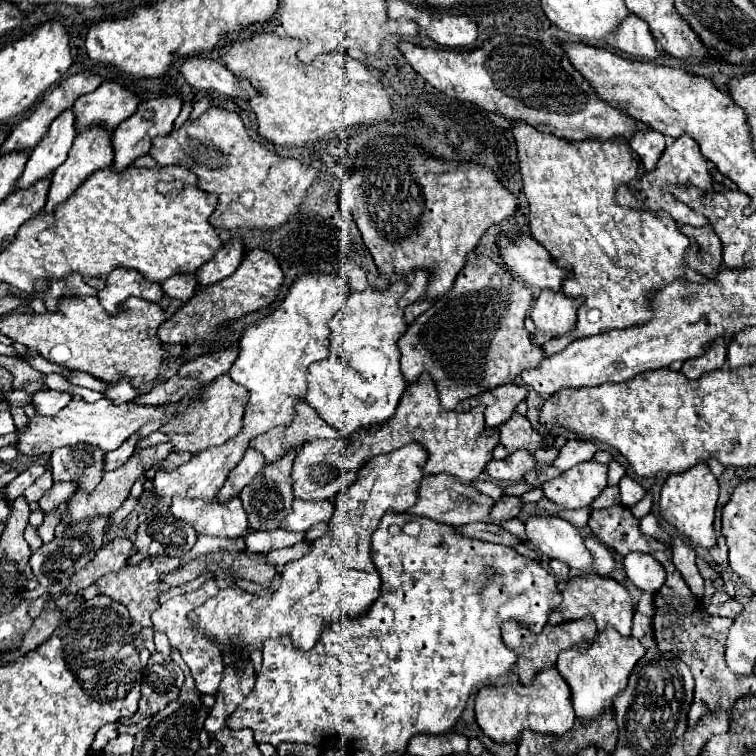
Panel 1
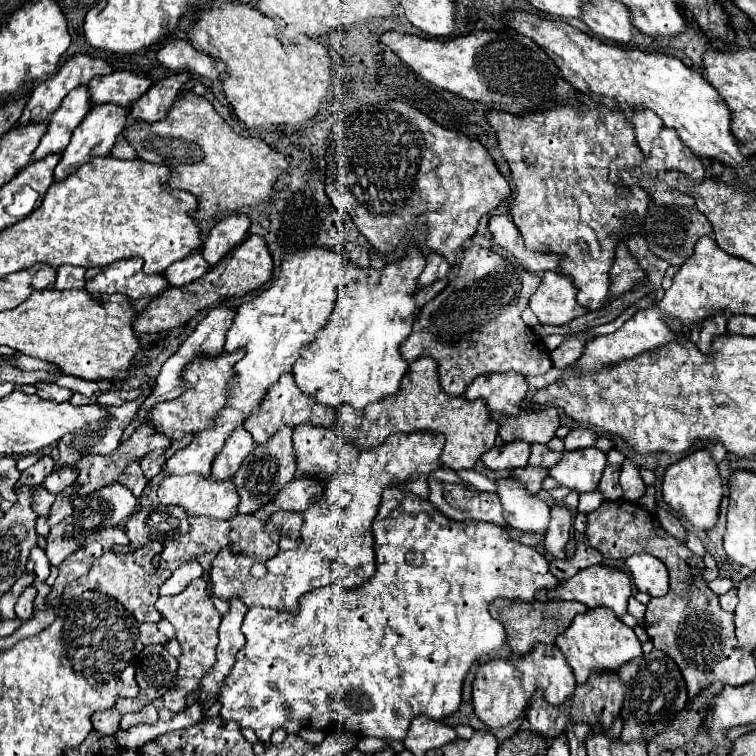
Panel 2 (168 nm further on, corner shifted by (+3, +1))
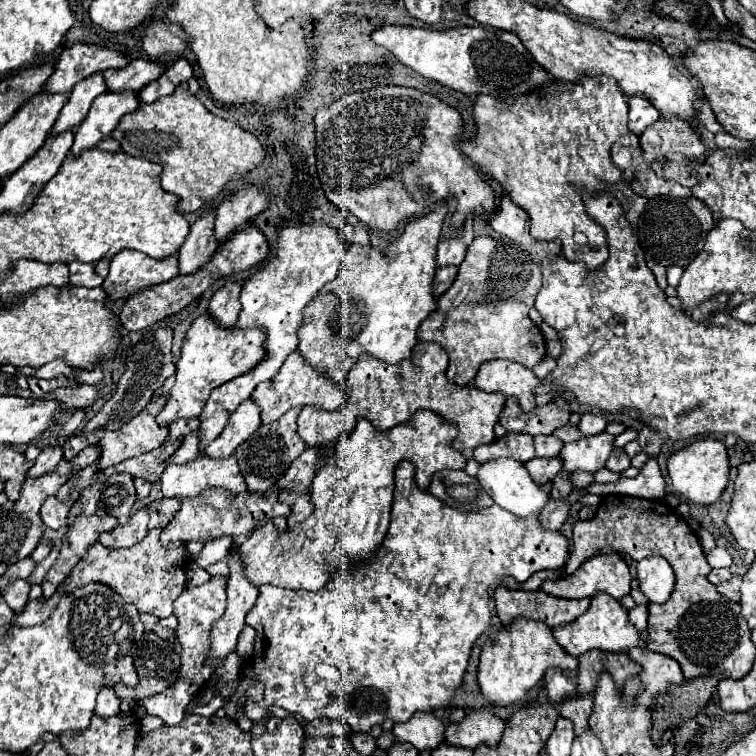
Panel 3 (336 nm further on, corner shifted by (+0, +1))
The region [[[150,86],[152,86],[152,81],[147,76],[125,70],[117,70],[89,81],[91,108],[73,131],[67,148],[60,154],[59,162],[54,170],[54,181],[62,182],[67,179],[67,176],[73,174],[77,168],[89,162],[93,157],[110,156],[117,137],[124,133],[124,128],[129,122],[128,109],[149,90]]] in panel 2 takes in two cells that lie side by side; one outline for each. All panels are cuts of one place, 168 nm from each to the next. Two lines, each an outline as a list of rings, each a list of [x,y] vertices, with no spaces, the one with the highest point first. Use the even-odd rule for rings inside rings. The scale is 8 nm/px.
[[[117,70],[108,75],[95,77],[88,84],[91,108],[110,104],[117,105],[120,109],[130,109],[150,86],[150,78],[132,71]]]
[[[98,105],[90,108],[83,121],[73,131],[67,148],[60,154],[59,162],[55,166],[54,181],[62,182],[93,157],[110,156],[111,149],[117,142],[117,137],[124,133],[128,124],[128,109],[120,109],[117,105]]]

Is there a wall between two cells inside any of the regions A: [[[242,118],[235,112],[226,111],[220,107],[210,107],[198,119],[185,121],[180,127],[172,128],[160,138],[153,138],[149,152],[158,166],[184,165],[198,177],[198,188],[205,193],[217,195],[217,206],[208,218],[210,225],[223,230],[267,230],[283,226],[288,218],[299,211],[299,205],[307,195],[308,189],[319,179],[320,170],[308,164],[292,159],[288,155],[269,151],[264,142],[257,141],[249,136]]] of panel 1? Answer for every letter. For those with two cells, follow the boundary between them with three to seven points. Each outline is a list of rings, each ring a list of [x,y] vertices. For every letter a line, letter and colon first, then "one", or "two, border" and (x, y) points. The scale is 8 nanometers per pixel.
A: one

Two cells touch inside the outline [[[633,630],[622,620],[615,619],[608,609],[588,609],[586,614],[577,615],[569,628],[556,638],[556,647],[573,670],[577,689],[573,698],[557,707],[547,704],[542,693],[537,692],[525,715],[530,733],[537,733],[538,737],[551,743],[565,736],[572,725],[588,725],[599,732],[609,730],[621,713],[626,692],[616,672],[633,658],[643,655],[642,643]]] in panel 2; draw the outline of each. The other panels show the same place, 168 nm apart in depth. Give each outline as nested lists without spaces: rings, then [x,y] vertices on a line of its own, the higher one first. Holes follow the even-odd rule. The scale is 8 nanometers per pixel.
[[[588,609],[586,614],[577,615],[569,628],[556,638],[556,647],[573,670],[576,685],[585,685],[596,673],[616,673],[633,658],[641,657],[642,643],[633,630],[622,620],[615,619],[608,609]]]
[[[596,673],[595,676],[589,677],[585,685],[577,685],[573,698],[562,706],[550,706],[542,698],[542,693],[537,692],[526,710],[528,730],[530,733],[537,733],[538,737],[544,738],[548,743],[565,736],[572,725],[588,725],[593,731],[604,732],[613,726],[613,722],[620,715],[625,692],[625,686],[616,673]]]

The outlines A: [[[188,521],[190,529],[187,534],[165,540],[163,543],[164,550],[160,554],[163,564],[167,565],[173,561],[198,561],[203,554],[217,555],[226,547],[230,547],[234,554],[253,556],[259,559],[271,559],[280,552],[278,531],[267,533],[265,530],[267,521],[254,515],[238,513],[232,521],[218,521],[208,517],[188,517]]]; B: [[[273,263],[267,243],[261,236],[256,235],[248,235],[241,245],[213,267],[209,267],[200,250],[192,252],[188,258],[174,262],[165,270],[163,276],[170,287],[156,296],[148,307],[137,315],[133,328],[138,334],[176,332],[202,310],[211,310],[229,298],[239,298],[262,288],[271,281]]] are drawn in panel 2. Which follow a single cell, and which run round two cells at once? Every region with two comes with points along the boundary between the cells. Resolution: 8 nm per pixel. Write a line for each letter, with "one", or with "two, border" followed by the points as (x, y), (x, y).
A: one
B: two, border (209, 267), (198, 278), (179, 287), (170, 287)

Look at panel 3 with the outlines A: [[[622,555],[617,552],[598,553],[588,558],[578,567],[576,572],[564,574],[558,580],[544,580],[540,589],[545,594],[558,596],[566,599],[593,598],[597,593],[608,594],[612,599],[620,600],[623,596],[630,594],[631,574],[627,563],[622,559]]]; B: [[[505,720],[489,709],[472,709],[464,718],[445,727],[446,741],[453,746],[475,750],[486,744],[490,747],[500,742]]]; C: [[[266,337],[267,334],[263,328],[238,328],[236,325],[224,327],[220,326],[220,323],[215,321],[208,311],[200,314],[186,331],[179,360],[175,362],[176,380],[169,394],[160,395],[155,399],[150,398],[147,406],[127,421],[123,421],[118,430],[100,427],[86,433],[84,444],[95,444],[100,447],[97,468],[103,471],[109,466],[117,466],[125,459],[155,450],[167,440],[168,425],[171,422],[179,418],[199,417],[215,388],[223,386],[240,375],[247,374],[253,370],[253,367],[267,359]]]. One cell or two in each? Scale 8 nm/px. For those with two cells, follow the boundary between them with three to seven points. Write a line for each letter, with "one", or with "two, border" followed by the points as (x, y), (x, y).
A: one
B: one
C: two, border (166, 395), (164, 404), (154, 417), (160, 424), (167, 427)

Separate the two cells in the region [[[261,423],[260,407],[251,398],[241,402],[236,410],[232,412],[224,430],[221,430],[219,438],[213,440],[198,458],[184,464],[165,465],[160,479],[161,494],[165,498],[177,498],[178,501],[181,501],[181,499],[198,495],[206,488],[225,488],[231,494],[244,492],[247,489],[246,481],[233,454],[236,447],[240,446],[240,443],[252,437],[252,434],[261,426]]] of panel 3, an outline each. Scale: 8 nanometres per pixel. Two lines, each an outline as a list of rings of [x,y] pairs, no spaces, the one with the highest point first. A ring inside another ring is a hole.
[[[247,398],[232,412],[224,430],[221,430],[219,438],[213,440],[203,453],[210,458],[232,456],[236,447],[251,438],[261,423],[260,407],[251,398]]]
[[[201,453],[198,458],[184,464],[165,465],[160,479],[161,494],[165,498],[177,498],[178,501],[198,495],[202,490],[225,488],[231,494],[240,494],[247,489],[246,481],[234,455],[226,458],[210,458]]]

